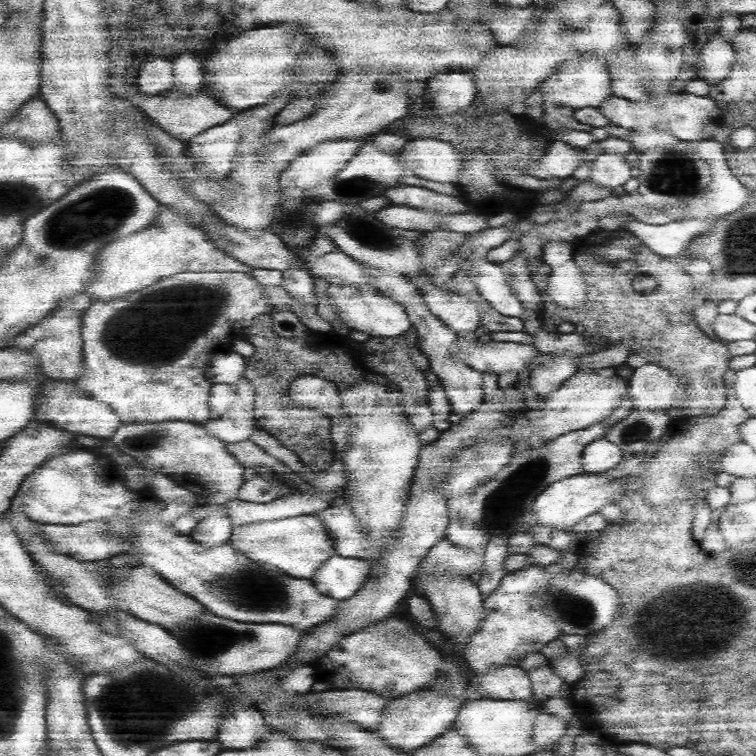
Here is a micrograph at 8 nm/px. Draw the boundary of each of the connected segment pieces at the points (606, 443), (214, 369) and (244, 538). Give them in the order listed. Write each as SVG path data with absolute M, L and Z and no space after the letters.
M606 437L596 439L582 452L584 473L604 473L618 465L622 457L620 446L613 444Z
M230 348L230 354L216 354L212 356L212 362L208 362L210 366L206 368L210 374L206 374L206 378L210 378L213 385L229 384L234 385L237 377L244 377L242 371L246 370L248 358L234 352Z
M308 514L235 526L228 542L250 560L274 566L296 578L311 579L325 560L337 554L332 539L322 521Z

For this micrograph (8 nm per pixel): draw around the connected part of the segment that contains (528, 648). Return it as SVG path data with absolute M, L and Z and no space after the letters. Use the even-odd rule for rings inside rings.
M526 566L520 572L510 572L502 579L500 586L484 598L486 618L464 644L464 658L470 668L478 673L493 671L494 668L517 666L534 653L540 653L546 644L556 640L561 630L542 608L541 601L534 596L546 588L542 580L542 566Z

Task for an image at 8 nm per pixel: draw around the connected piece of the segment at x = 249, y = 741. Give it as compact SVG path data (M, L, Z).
M242 708L242 712L222 720L218 740L224 748L258 748L260 742L266 742L268 730L260 711Z

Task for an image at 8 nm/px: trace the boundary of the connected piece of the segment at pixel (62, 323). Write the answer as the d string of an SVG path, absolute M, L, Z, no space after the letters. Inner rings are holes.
M50 314L36 323L9 343L7 346L29 349L38 354L38 364L45 374L58 381L73 381L85 370L85 356L83 355L83 338L81 337L80 316L60 316Z

